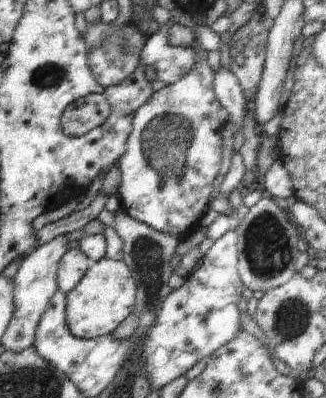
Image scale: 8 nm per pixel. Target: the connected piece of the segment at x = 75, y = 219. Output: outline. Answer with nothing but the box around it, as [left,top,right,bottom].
[35,191,108,247]

